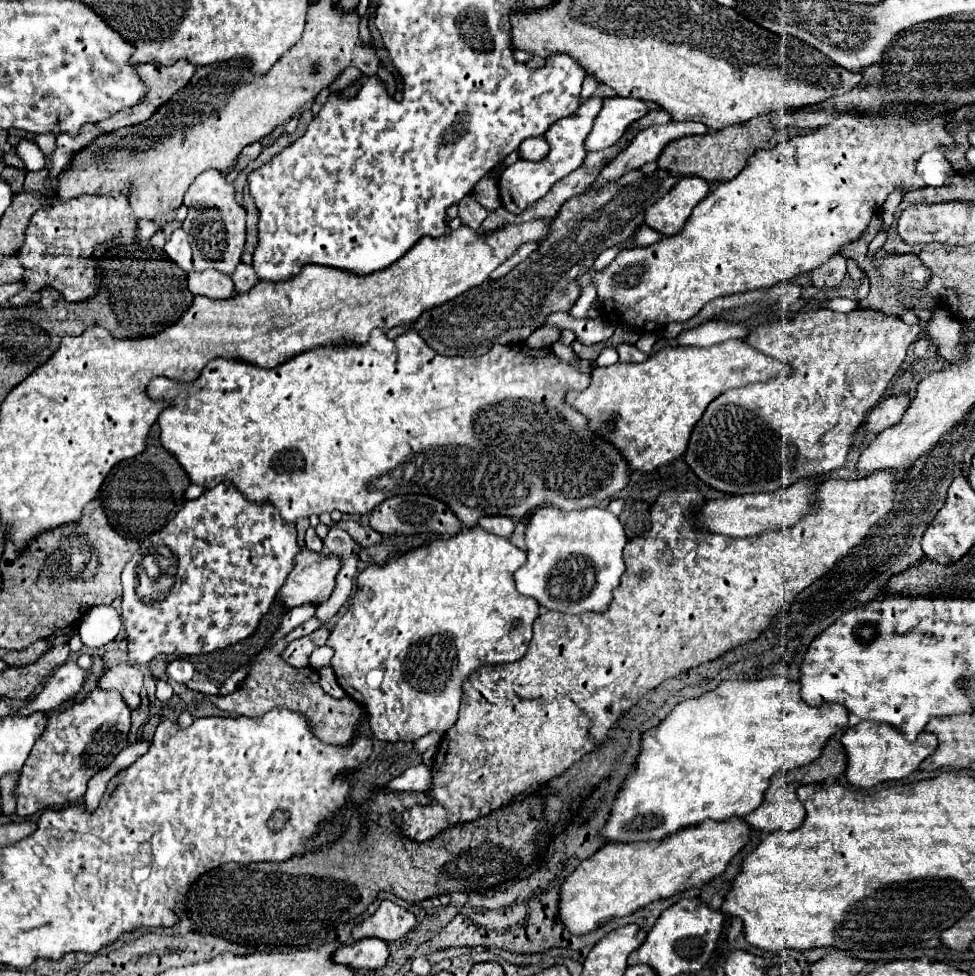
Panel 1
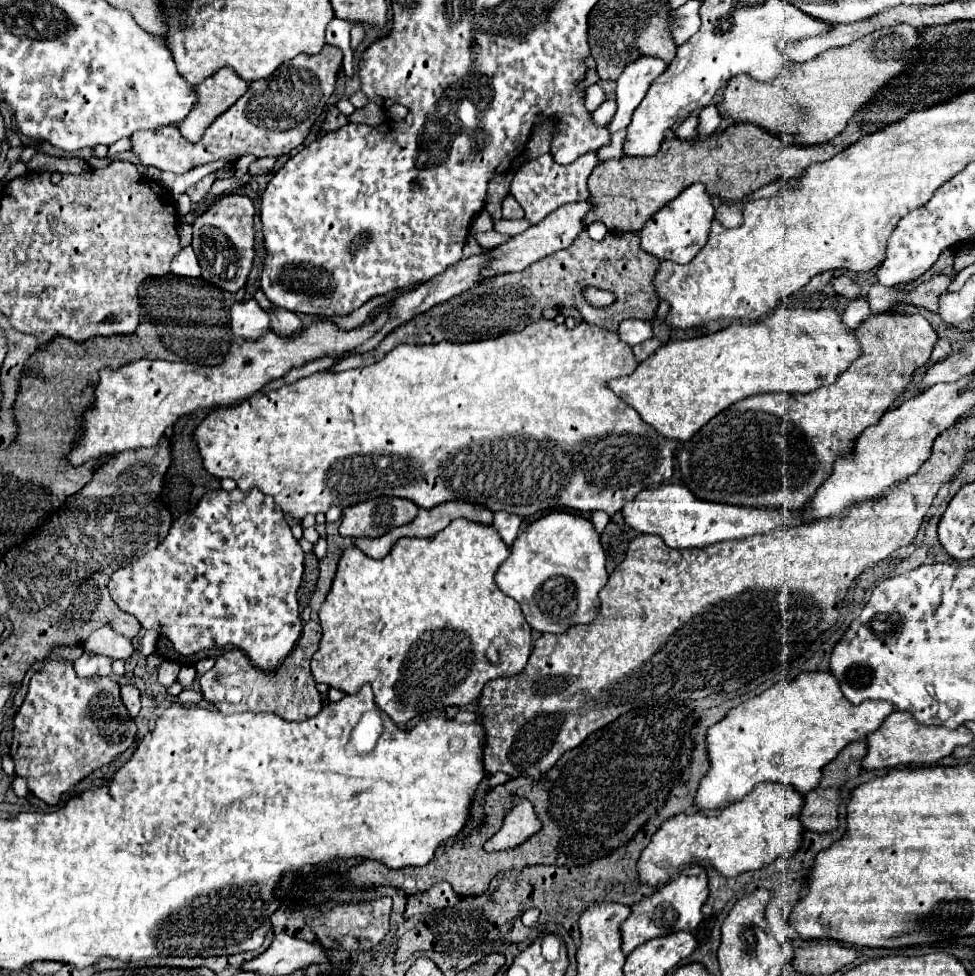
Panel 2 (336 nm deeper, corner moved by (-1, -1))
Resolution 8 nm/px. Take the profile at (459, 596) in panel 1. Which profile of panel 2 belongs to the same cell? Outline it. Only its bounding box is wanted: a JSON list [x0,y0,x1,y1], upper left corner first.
[311,520,533,726]

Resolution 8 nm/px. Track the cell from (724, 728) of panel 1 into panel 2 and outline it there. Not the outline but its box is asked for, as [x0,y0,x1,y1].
[695,672,893,810]

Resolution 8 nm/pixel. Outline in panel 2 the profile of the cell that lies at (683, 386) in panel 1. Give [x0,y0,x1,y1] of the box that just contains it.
[609,308,861,442]

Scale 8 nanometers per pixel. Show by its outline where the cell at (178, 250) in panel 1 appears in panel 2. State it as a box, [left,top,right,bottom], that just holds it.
[171,248,201,278]

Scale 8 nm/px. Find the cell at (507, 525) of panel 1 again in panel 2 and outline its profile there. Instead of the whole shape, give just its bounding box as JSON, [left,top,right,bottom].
[493,512,521,546]

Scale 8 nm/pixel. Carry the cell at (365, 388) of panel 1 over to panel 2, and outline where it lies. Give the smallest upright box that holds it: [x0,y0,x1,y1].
[195,320,677,518]

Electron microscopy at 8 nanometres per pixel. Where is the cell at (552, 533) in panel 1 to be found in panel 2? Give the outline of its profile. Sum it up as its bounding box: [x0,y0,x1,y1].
[495,512,607,634]

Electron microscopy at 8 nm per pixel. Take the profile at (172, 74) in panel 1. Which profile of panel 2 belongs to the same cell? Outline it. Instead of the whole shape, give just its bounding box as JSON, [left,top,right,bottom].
[177,68,249,142]

